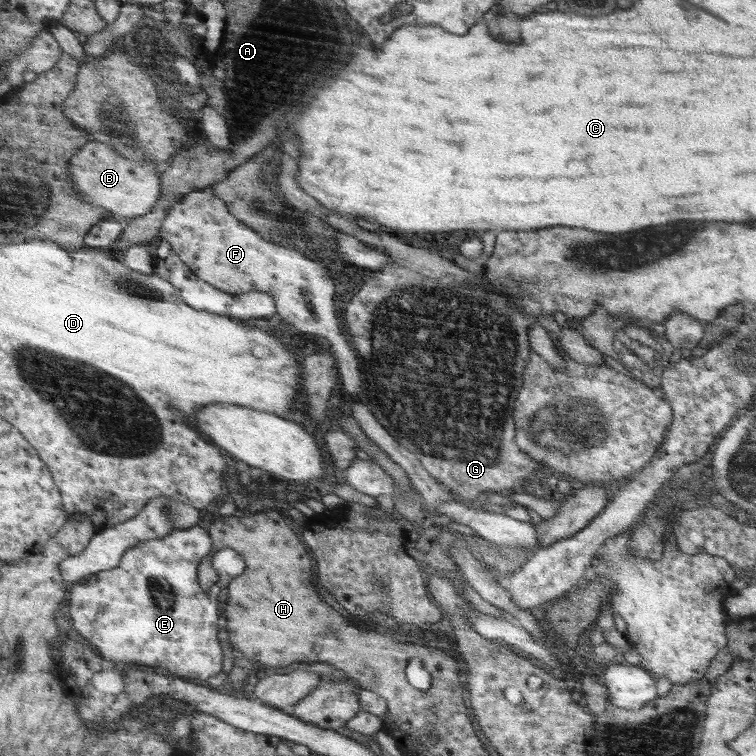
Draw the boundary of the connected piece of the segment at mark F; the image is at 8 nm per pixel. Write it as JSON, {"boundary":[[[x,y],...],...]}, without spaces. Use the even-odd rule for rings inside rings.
{"boundary":[[[211,187],[195,190],[186,195],[178,204],[175,204],[163,220],[159,232],[163,240],[172,245],[172,249],[202,280],[214,284],[214,288],[222,289],[227,293],[242,294],[254,290],[268,291],[277,305],[276,318],[280,316],[284,322],[298,328],[298,332],[290,330],[292,334],[314,334],[316,338],[328,338],[325,343],[330,345],[342,377],[343,388],[353,402],[360,402],[358,398],[362,394],[362,365],[358,350],[354,350],[348,338],[340,336],[340,324],[334,314],[334,282],[328,272],[328,268],[312,262],[300,252],[279,245],[276,241],[262,237],[255,229],[250,228],[243,221],[238,220],[229,212],[228,205],[221,197],[218,197]]]}

